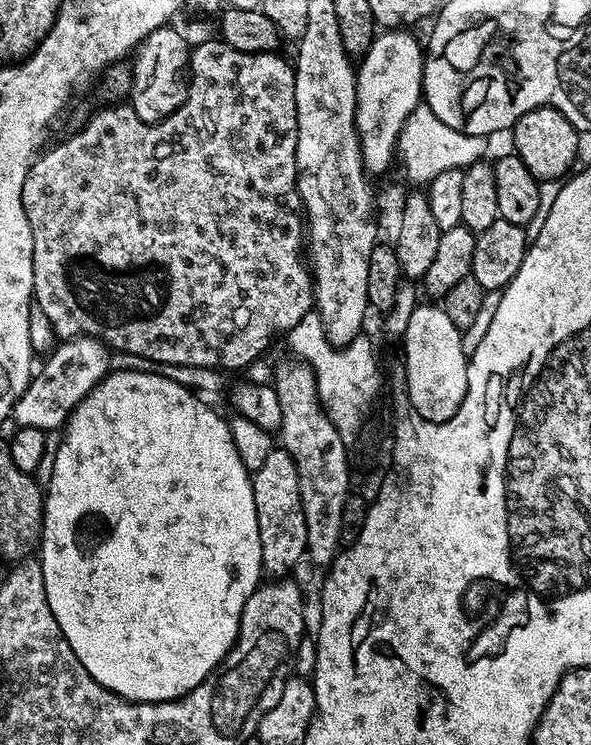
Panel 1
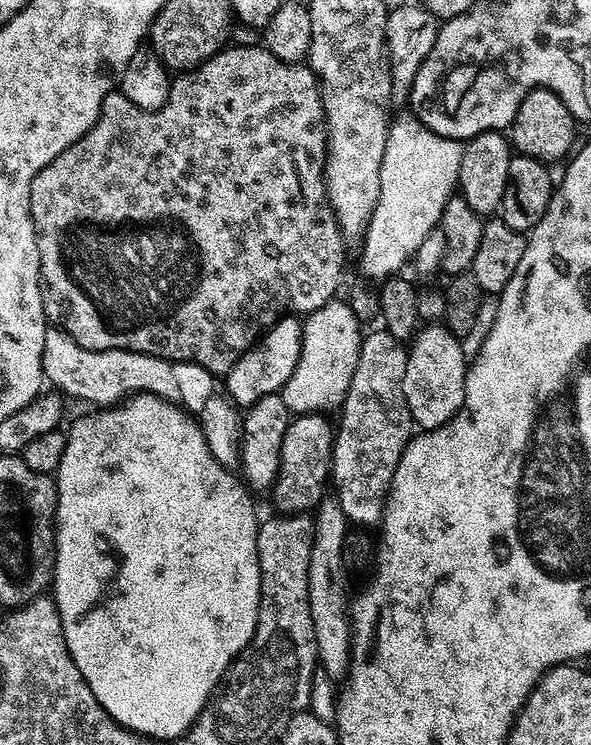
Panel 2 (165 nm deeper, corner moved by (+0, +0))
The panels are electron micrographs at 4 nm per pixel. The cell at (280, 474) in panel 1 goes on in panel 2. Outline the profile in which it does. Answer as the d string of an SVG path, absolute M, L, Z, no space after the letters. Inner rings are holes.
M300 414L289 419L286 438L282 438L282 454L280 455L280 473L270 490L270 497L284 514L304 514L315 509L320 501L325 499L324 484L329 483L332 474L332 442L334 439L334 424L327 420L324 414Z

